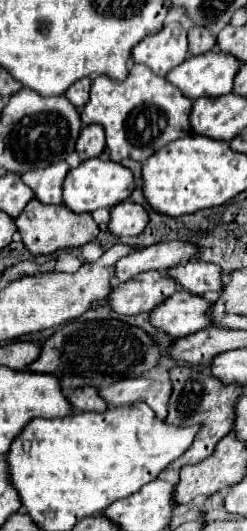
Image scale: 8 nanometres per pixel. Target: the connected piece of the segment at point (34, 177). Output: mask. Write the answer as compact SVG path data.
M55 163L51 167L45 169L35 169L35 171L27 171L21 175L23 183L27 183L27 187L33 189L35 197L43 203L61 203L61 187L63 187L63 179L69 171L69 165L63 163Z

